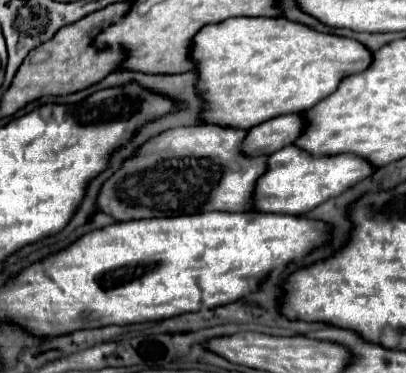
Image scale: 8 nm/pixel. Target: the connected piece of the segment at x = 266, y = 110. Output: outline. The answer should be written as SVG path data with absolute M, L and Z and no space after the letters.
M264 17L226 19L224 23L202 27L194 39L192 59L198 63L196 69L200 73L200 89L206 99L204 121L222 127L250 129L278 115L308 111L320 99L336 91L342 79L368 69L374 55L366 45L356 39L320 33L308 25L290 21L286 17Z

